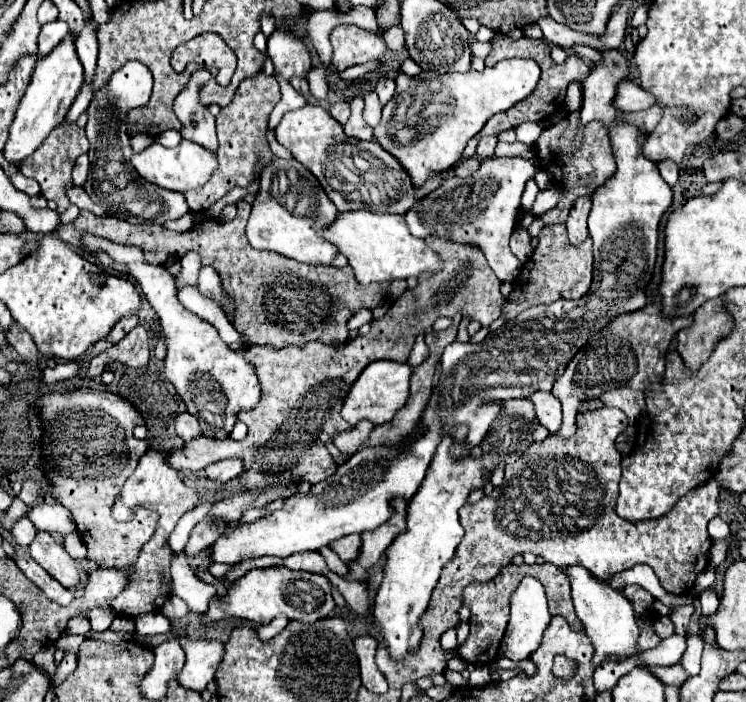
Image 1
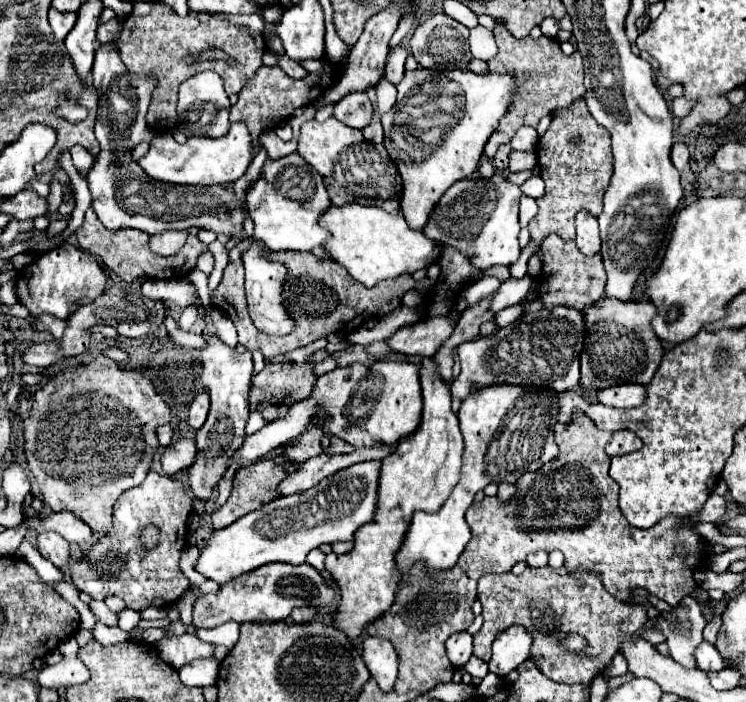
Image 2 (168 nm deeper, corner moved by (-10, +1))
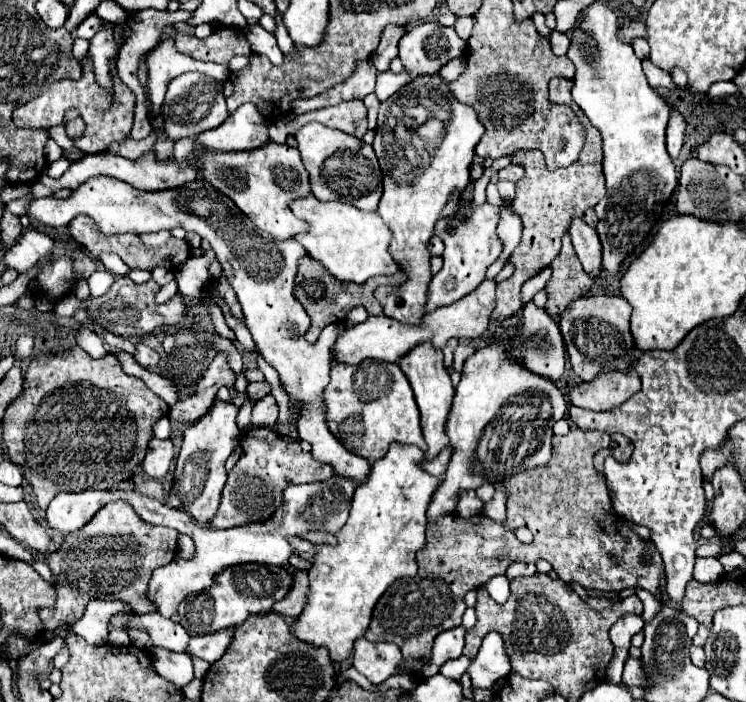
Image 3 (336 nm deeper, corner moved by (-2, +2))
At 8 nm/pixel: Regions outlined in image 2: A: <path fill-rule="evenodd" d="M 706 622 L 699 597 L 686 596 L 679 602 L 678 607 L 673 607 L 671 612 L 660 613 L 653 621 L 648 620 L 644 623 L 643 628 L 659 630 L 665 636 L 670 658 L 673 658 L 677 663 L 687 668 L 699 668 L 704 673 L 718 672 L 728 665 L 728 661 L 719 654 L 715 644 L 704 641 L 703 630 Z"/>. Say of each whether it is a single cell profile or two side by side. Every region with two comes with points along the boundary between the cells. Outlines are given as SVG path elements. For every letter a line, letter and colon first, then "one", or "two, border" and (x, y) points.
A: two, border (703, 639), (693, 651), (696, 667)

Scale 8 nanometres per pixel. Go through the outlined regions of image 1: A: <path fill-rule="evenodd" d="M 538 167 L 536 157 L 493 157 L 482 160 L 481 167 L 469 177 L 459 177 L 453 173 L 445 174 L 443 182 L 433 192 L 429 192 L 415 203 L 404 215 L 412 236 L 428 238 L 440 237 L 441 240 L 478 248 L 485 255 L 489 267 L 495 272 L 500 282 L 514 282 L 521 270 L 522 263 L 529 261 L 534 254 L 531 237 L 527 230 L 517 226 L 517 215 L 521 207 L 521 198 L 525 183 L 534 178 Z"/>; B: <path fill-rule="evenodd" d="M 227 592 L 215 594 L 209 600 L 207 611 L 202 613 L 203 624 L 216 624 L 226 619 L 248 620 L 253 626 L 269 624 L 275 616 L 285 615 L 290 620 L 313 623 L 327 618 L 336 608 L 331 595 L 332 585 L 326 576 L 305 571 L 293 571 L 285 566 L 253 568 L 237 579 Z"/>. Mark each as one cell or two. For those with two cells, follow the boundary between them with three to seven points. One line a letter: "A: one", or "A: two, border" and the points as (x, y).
A: two, border (517, 226), (510, 236), (509, 246), (512, 253), (521, 263)
B: one

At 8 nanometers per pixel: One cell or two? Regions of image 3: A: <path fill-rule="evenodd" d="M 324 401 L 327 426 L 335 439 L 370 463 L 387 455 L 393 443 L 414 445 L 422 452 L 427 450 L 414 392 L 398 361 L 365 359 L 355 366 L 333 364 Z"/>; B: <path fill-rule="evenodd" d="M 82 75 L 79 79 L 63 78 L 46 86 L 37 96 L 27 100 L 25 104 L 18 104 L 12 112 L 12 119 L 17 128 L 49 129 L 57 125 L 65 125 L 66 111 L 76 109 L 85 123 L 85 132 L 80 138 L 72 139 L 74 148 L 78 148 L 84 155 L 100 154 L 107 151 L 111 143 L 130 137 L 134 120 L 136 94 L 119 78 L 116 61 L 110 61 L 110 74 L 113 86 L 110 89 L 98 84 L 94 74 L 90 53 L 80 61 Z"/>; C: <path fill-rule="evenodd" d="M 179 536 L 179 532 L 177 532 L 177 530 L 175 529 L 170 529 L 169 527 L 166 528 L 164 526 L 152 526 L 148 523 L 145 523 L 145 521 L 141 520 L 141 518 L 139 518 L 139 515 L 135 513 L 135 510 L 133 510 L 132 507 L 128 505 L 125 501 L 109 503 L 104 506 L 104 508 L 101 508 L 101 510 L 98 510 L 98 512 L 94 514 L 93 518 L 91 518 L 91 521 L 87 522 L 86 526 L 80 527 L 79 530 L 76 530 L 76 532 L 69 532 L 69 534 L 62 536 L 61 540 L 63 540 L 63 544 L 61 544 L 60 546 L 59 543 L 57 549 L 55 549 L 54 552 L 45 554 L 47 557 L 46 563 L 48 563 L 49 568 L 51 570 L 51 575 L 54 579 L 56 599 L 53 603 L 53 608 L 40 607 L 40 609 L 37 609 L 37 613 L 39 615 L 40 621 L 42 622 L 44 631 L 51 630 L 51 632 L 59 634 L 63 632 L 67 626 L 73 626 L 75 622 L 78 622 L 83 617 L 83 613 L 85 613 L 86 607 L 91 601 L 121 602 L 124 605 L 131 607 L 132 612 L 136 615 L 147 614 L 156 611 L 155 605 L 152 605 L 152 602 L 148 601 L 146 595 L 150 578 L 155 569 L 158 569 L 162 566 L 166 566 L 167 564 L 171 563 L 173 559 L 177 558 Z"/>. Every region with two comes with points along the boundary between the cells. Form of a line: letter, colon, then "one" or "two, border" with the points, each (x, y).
A: one
B: one
C: one

